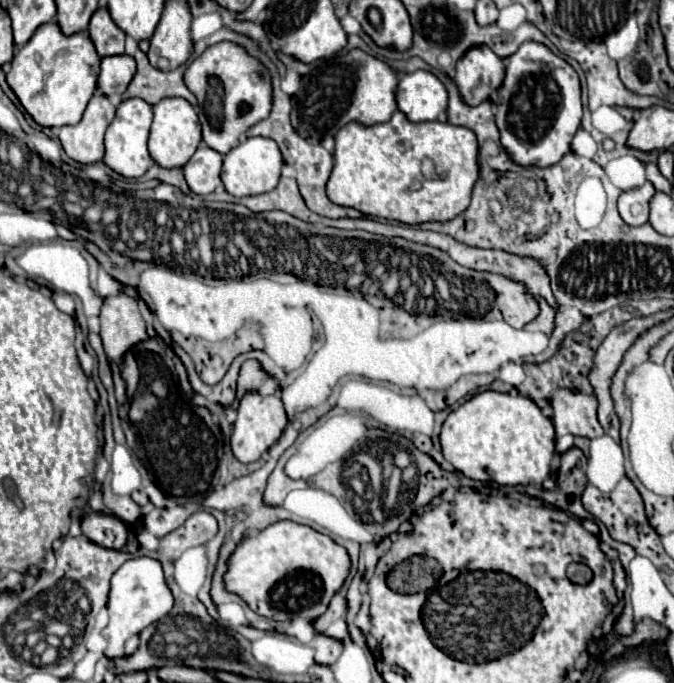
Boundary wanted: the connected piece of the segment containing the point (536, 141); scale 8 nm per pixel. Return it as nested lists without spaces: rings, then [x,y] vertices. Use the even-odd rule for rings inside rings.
[[[524,43],[506,61],[506,77],[498,89],[496,125],[508,157],[524,167],[552,167],[568,151],[574,133],[580,129],[582,103],[576,71],[548,47]]]

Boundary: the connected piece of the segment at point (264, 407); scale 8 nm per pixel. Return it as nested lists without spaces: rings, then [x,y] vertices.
[[[246,393],[240,401],[238,407],[238,419],[234,423],[234,433],[232,433],[232,451],[236,455],[236,459],[240,463],[254,463],[262,457],[262,453],[268,451],[268,447],[272,447],[278,437],[282,435],[288,419],[286,419],[286,411],[284,405],[278,397],[262,397],[258,393]]]

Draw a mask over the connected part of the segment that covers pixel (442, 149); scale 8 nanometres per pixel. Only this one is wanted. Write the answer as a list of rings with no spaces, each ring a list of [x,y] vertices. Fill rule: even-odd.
[[[400,111],[390,121],[364,127],[360,123],[348,123],[336,133],[334,147],[334,169],[326,185],[328,199],[342,207],[352,207],[370,217],[382,217],[400,221],[406,225],[420,225],[430,221],[450,221],[470,205],[472,187],[478,179],[478,143],[476,135],[466,127],[456,127],[440,121],[410,123]],[[424,159],[430,159],[436,175],[430,179],[422,171]]]

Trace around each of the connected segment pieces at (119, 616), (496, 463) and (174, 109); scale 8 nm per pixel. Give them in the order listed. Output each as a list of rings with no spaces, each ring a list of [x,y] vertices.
[[[136,557],[126,561],[110,581],[110,597],[108,597],[108,615],[110,621],[104,629],[108,635],[108,645],[104,649],[104,655],[108,659],[124,657],[124,643],[130,635],[138,633],[140,629],[148,627],[150,623],[160,621],[170,609],[172,609],[174,597],[172,591],[166,585],[162,563],[152,557]]]
[[[482,391],[448,415],[440,445],[444,459],[474,481],[510,487],[528,481],[542,483],[550,473],[554,455],[554,427],[528,397]]]
[[[172,97],[172,99],[162,99],[160,103],[154,105],[154,121],[152,121],[150,139],[148,139],[148,151],[150,151],[150,157],[160,167],[166,167],[166,169],[184,167],[190,161],[190,157],[196,153],[200,141],[202,141],[200,121],[194,107],[186,99]]]

